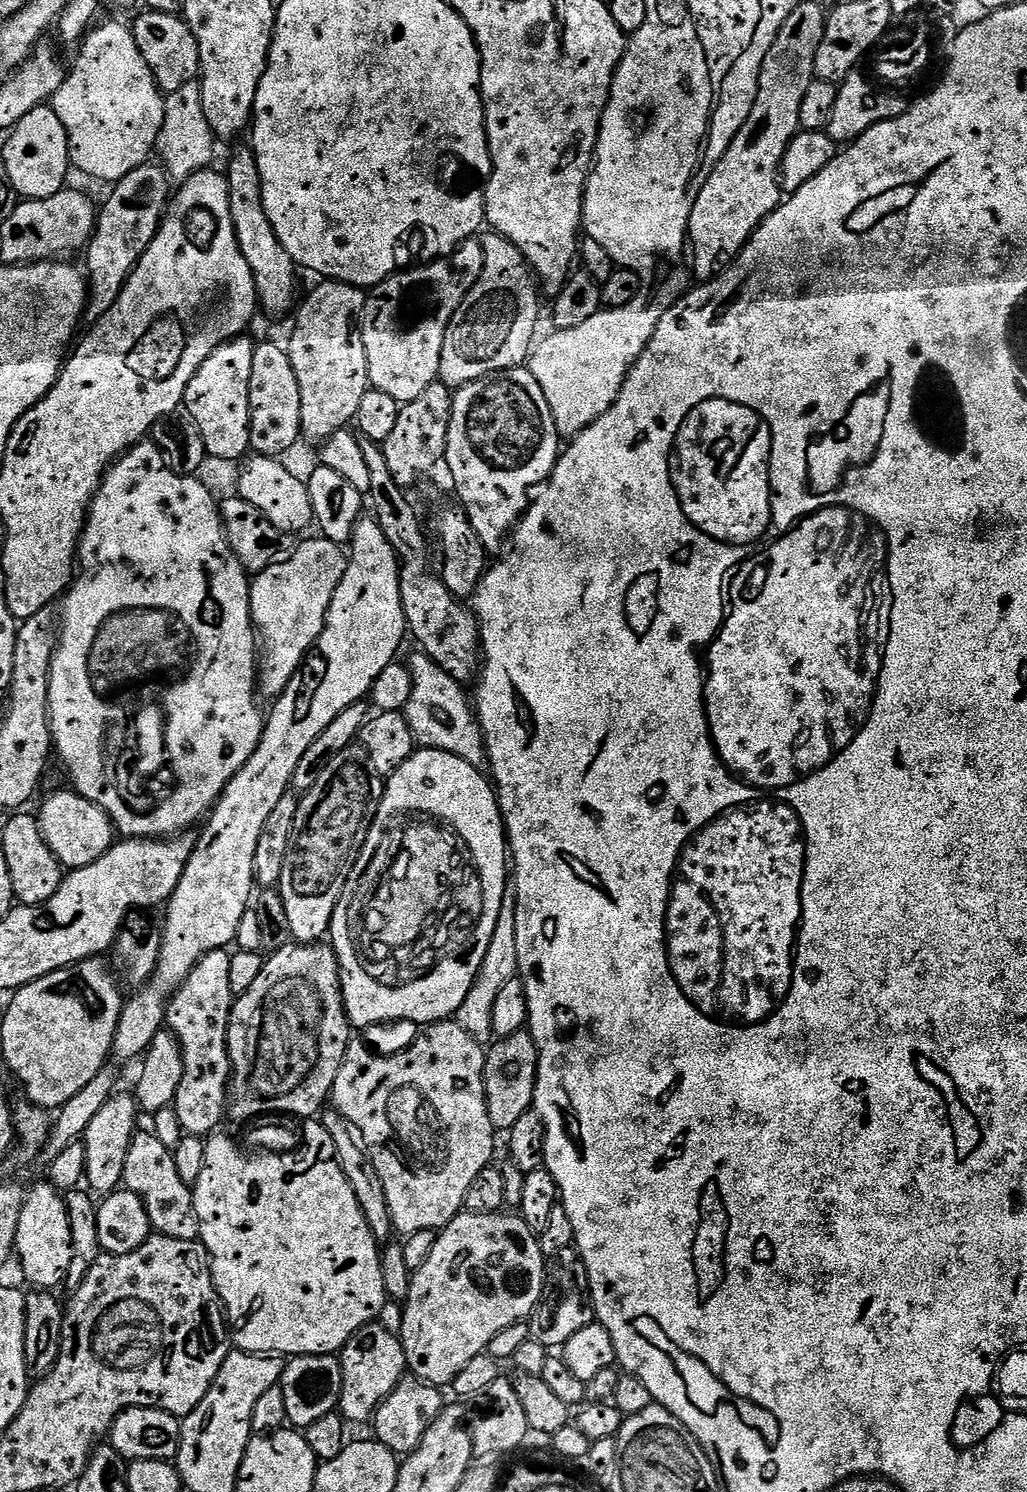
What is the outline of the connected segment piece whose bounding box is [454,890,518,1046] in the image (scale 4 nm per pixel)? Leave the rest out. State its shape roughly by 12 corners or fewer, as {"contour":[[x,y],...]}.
{"contour":[[516,894],[454,1022],[482,1046],[494,1040],[494,1002],[518,976]]}

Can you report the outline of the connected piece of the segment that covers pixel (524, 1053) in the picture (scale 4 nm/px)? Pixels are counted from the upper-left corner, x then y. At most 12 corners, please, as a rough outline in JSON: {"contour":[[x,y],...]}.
{"contour":[[525,1030],[484,1058],[490,1122],[511,1130],[536,1099],[538,1050]]}

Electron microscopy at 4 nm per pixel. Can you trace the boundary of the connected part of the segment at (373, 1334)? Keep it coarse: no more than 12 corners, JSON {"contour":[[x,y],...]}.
{"contour":[[379,1322],[338,1355],[338,1411],[353,1425],[408,1372],[402,1342]]}

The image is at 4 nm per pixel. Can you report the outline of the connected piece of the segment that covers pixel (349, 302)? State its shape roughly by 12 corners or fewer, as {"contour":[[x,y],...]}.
{"contour":[[320,282],[286,344],[303,439],[355,421],[369,390],[353,284]]}

